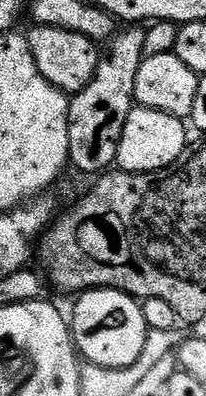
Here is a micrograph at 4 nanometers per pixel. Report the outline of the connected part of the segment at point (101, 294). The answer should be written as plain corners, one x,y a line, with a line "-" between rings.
96,287
92,291
81,292
74,303
74,316
69,316
70,334
74,337
74,346
78,348
79,356
92,365
100,365
104,369
124,369
144,353
146,340
146,318
142,312
142,303
132,295
125,295
114,287

